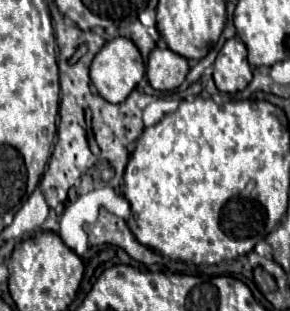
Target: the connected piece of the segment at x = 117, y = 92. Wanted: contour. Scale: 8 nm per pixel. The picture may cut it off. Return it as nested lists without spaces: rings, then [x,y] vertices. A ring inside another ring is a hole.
[[[114,38],[106,42],[90,64],[92,84],[96,86],[98,94],[112,104],[124,102],[142,76],[142,56],[128,38]]]

